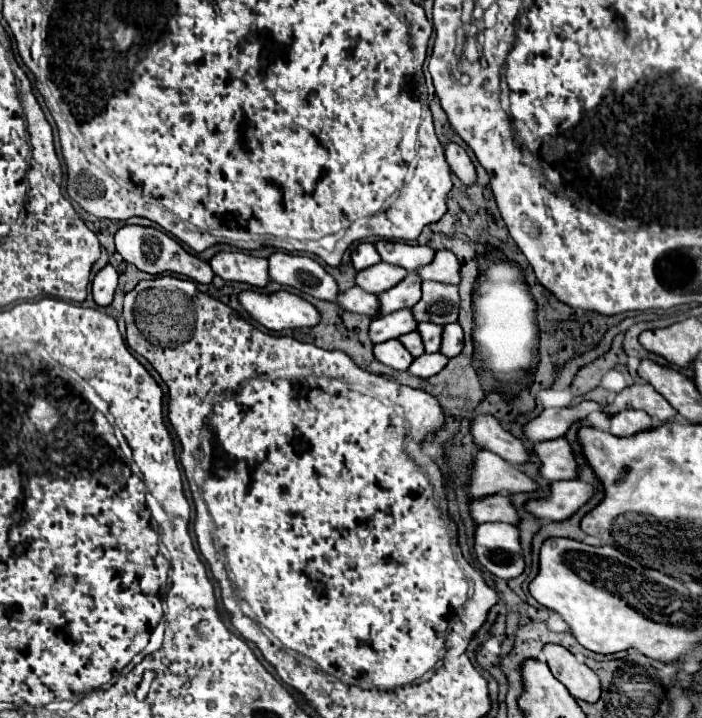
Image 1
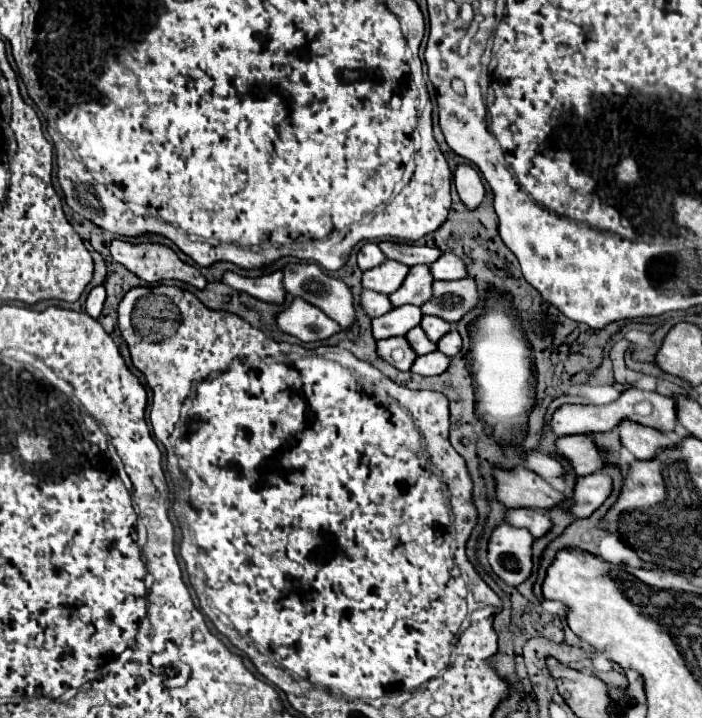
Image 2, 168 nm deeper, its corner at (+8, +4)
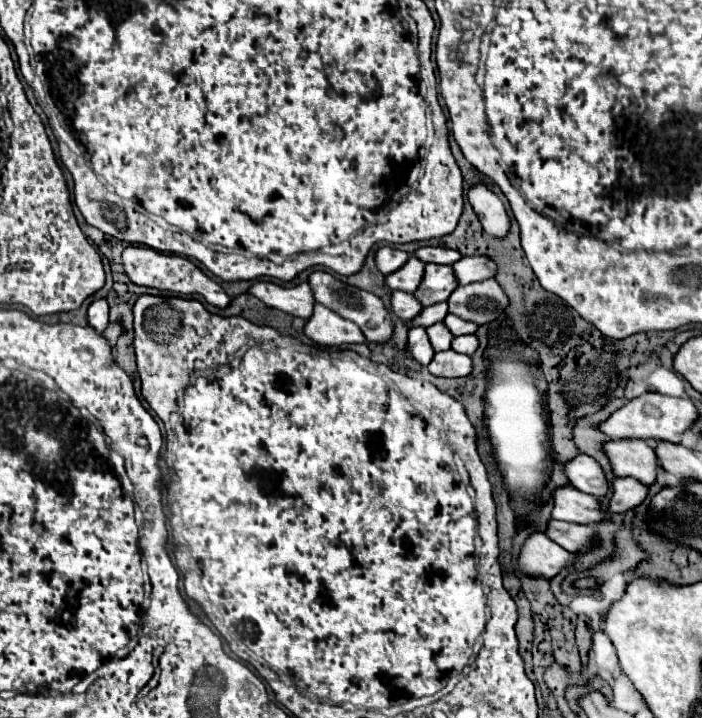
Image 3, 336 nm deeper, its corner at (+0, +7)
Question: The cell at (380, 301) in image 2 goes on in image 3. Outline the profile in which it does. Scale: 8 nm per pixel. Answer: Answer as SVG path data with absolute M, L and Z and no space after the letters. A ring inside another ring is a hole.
M407 292L391 294L391 310L403 320L411 320L413 316L417 316L421 312L421 308L423 306L413 298L413 294L407 294Z

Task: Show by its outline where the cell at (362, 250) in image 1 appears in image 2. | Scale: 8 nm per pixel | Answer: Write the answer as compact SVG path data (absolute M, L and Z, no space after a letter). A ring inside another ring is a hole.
M365 243L357 255L357 263L361 271L369 271L373 267L379 267L387 257L383 255L383 251L377 247L377 243Z

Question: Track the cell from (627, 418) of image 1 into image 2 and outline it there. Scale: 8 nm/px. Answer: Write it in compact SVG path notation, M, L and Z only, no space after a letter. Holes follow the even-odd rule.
M621 423L617 431L621 435L621 443L637 459L653 459L661 449L675 447L669 435L661 431L653 431L651 427L641 427L639 423Z

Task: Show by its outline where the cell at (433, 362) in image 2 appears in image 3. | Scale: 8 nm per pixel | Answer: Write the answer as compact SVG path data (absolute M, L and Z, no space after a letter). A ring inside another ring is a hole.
M455 350L437 352L427 368L433 376L447 376L447 378L467 376L471 372L471 356L457 354Z

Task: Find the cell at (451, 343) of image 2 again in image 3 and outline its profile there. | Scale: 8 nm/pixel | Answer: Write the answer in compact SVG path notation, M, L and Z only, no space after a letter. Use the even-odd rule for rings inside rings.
M475 334L457 336L457 338L453 340L453 344L451 344L451 348L453 348L455 352L459 352L459 354L469 354L469 356L477 350L477 346L479 346L479 342L477 342L477 336L475 336Z

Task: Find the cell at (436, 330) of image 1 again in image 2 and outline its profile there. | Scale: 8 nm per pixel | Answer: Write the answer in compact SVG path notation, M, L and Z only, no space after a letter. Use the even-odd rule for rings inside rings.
M425 315L425 319L421 321L421 327L423 327L423 331L429 335L429 339L433 339L435 343L437 343L445 333L449 333L449 331L453 329L451 323L447 323L447 321L443 321L443 319L437 319L437 317L427 317L427 315Z

